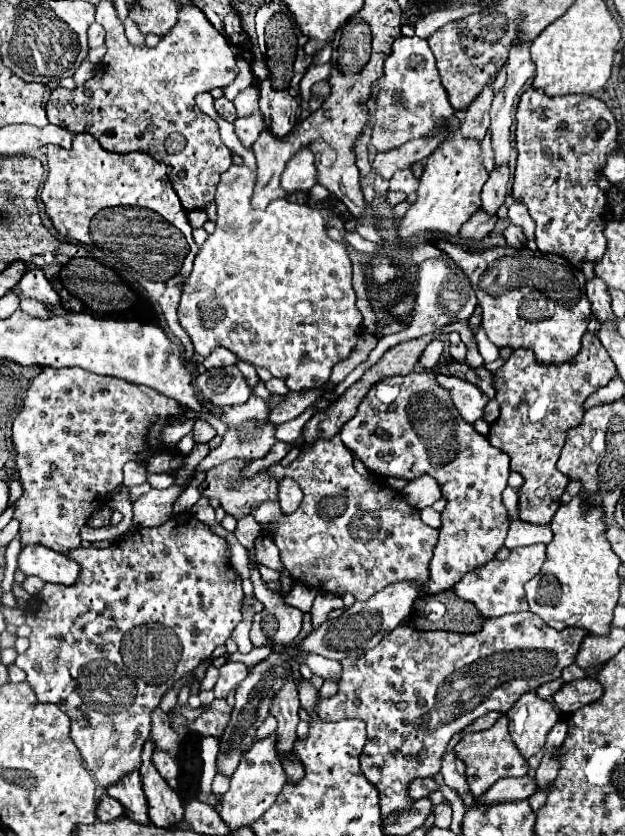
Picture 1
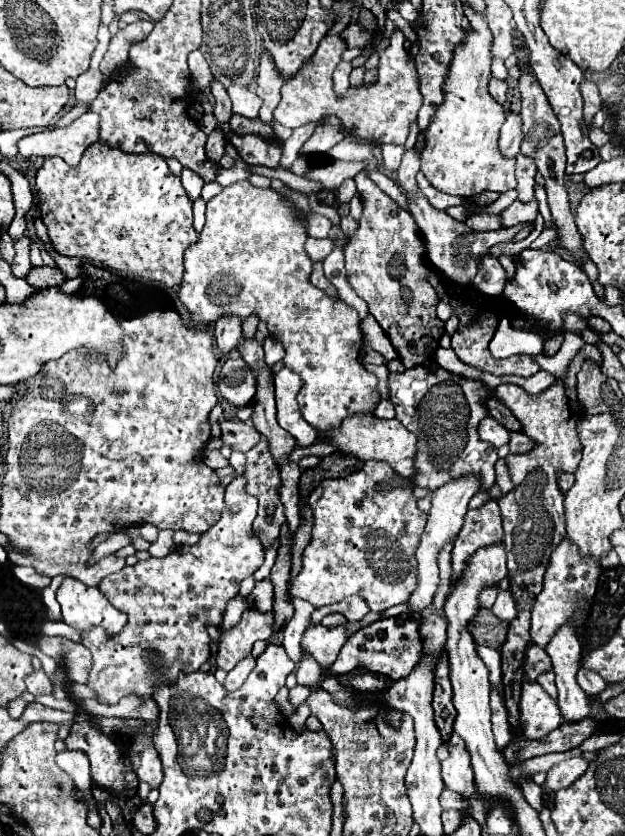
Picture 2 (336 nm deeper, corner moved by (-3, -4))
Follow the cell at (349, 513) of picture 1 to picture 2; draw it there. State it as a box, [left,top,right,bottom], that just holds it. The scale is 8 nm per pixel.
[290,461,426,611]

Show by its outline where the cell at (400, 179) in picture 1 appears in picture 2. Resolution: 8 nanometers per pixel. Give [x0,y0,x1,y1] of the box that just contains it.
[398,151,420,193]

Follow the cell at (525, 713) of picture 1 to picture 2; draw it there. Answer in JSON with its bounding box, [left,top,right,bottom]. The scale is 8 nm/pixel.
[520,681,562,739]

